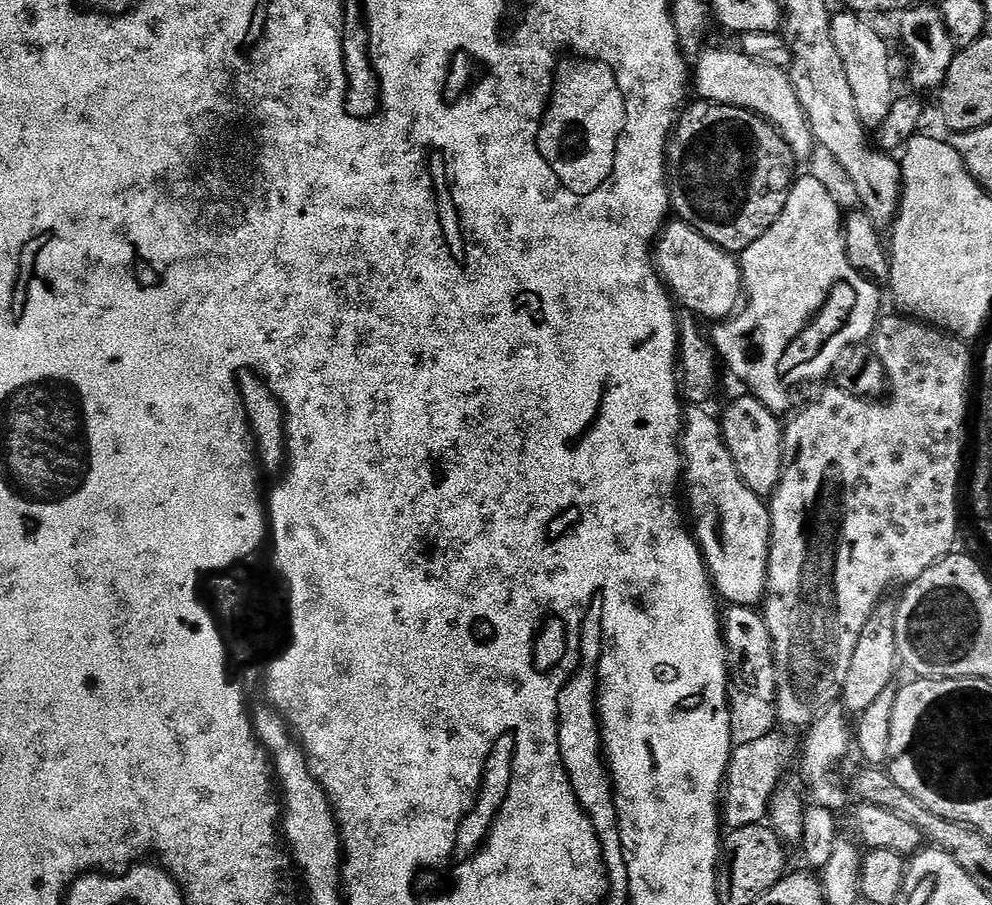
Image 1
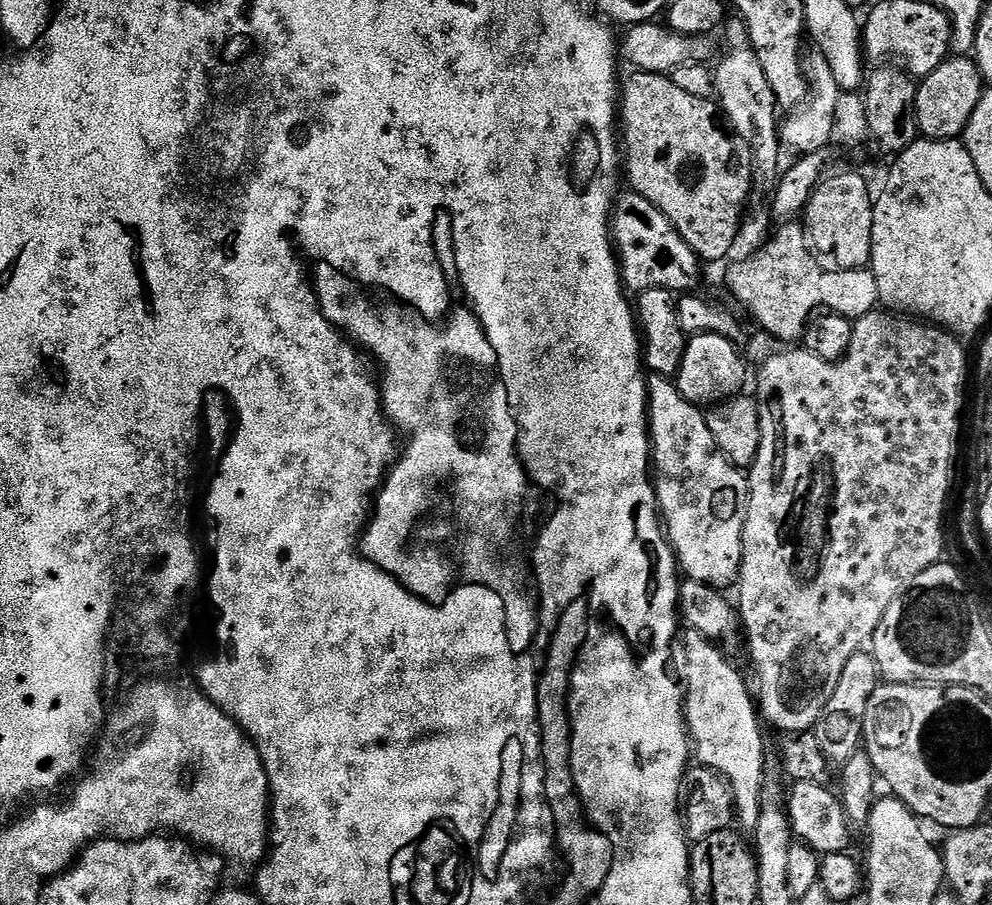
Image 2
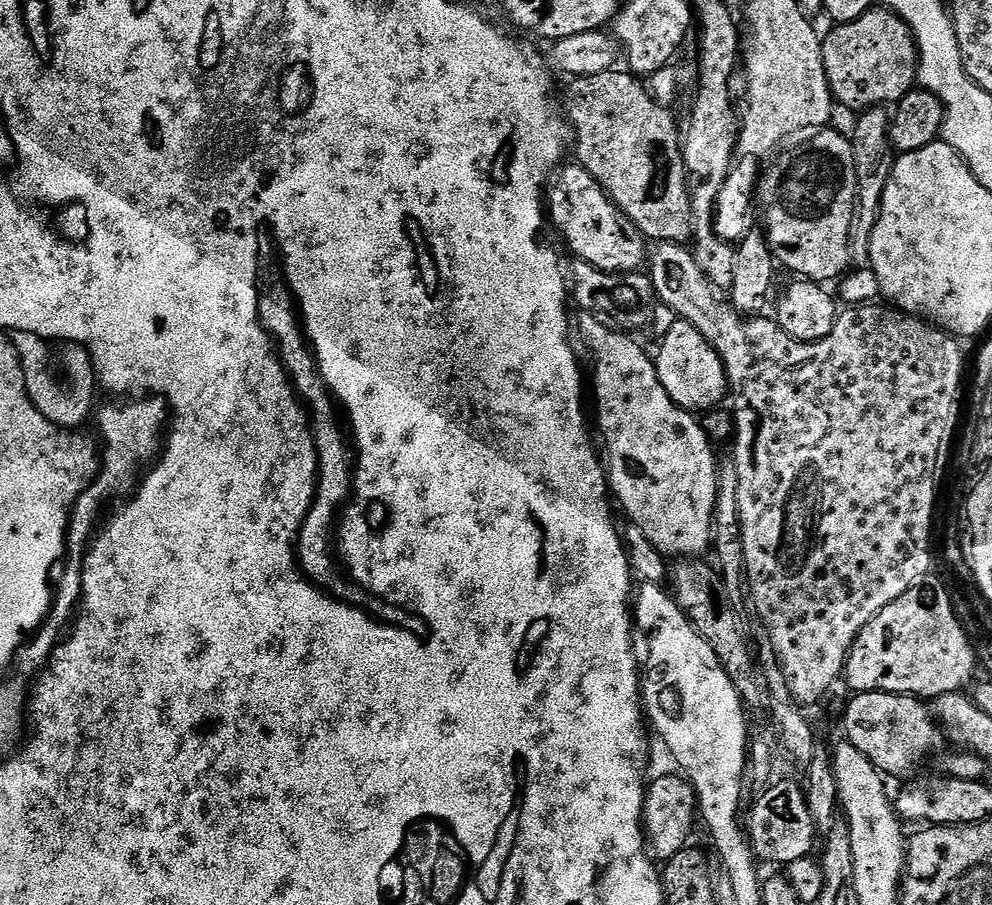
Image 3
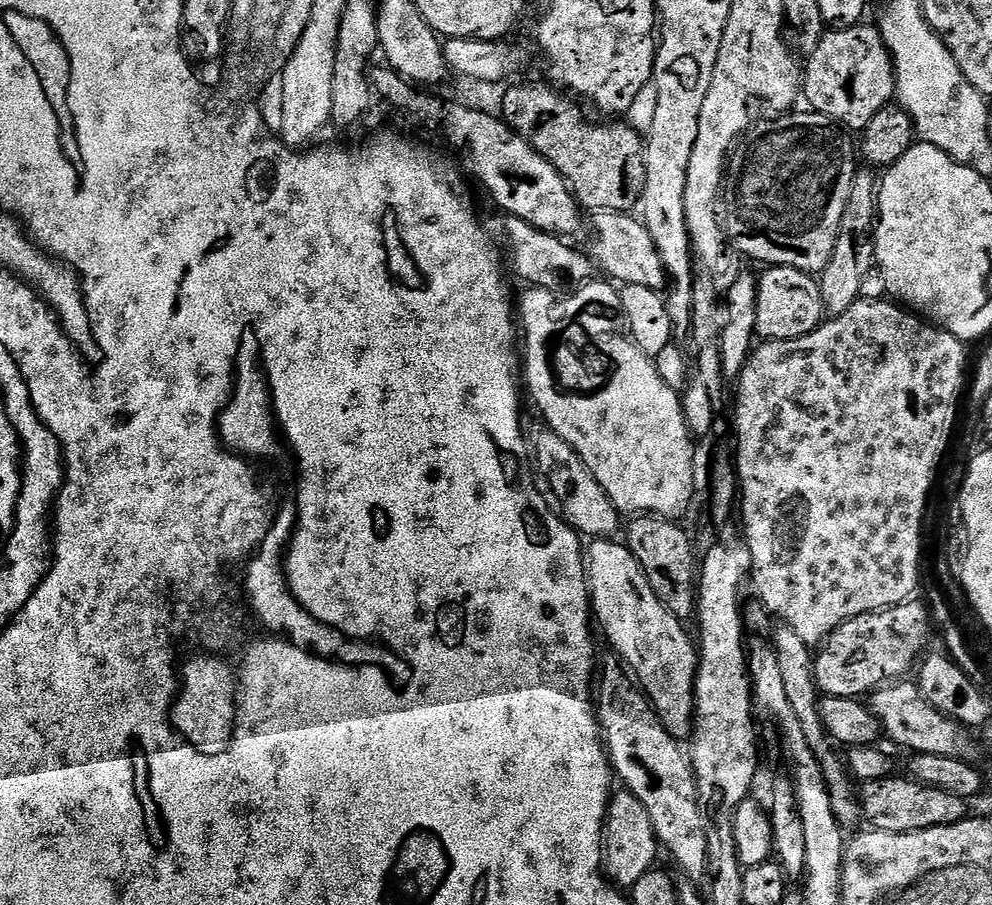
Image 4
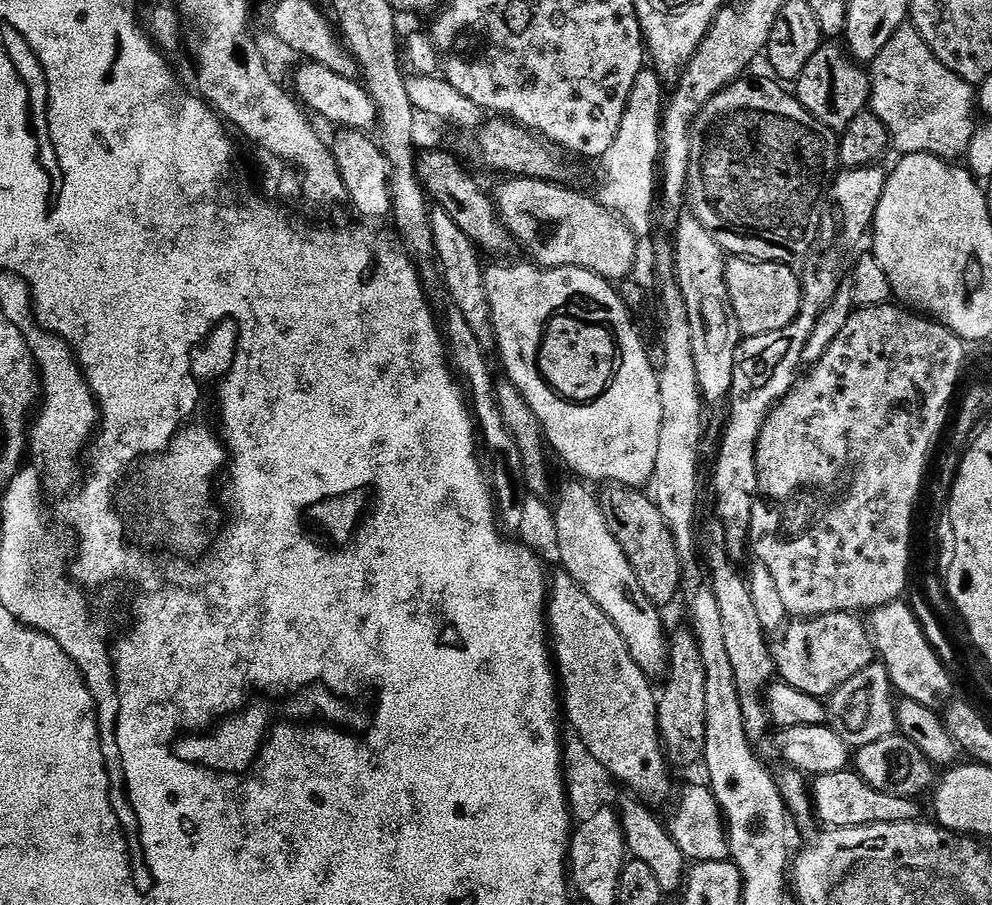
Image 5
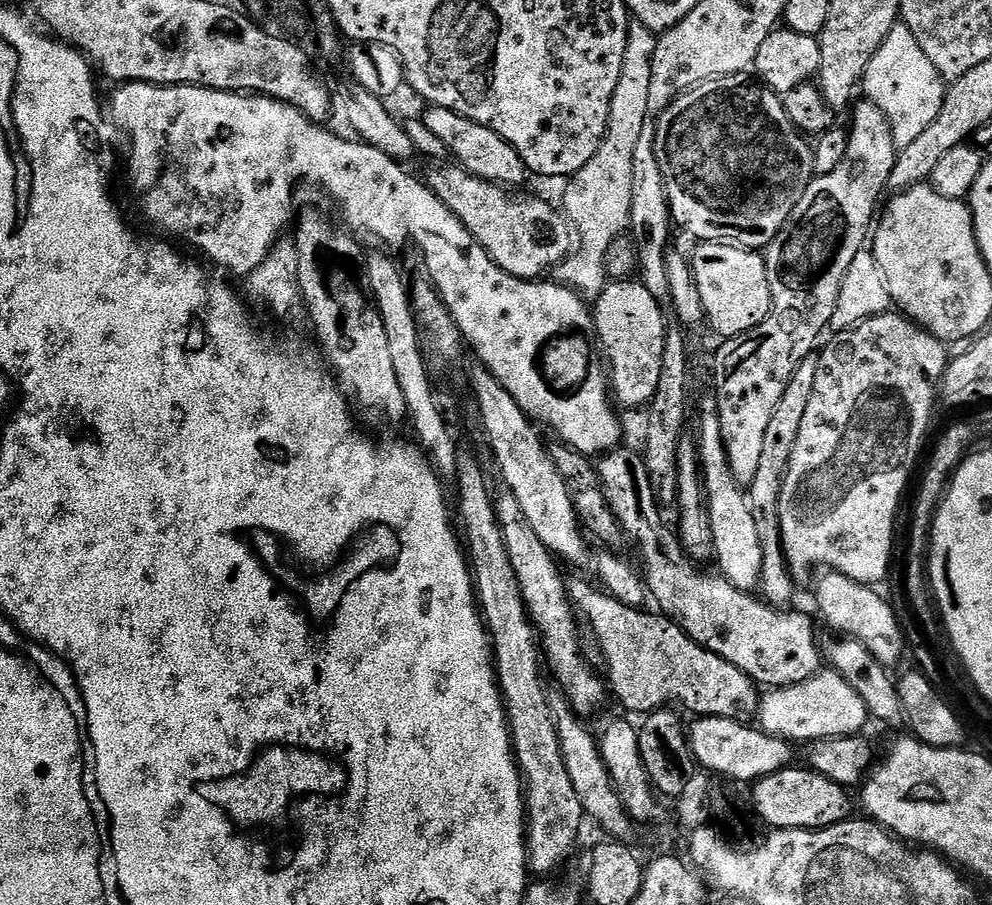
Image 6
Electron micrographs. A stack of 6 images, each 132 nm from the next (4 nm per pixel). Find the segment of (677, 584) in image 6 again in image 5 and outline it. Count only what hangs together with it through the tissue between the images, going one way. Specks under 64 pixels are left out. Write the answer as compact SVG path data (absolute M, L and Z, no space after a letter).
M850 612L793 619L771 649L775 675L794 690L802 690L802 694L830 697L836 688L877 659L869 625L860 620L859 615Z

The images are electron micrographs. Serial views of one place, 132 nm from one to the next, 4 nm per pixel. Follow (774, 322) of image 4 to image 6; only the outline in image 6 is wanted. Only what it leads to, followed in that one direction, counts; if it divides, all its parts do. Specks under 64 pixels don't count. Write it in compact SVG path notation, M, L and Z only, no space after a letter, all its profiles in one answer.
M703 241L695 246L692 256L690 255L690 267L698 286L699 297L702 298L709 329L712 328L723 339L732 339L764 322L772 308L772 295L769 292L768 268L763 255L753 249L741 248L725 241Z

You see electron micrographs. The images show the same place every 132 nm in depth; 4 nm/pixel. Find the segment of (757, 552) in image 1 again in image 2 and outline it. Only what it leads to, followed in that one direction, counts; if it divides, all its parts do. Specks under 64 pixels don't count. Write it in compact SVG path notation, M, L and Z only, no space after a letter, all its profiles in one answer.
M649 375L648 435L652 441L651 475L654 477L656 507L668 537L668 545L676 555L679 571L687 579L711 588L728 590L740 579L744 557L744 510L748 502L748 478L718 450L704 412L682 396L667 376Z

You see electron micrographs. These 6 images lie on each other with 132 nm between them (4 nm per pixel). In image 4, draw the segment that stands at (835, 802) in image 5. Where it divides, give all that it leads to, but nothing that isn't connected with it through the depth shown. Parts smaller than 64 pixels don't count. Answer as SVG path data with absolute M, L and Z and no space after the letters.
M891 776L878 781L863 783L860 788L860 805L863 819L868 820L875 831L888 833L906 833L914 830L930 829L934 826L950 825L969 815L969 805L962 798L954 798L942 789L925 786L912 778Z

